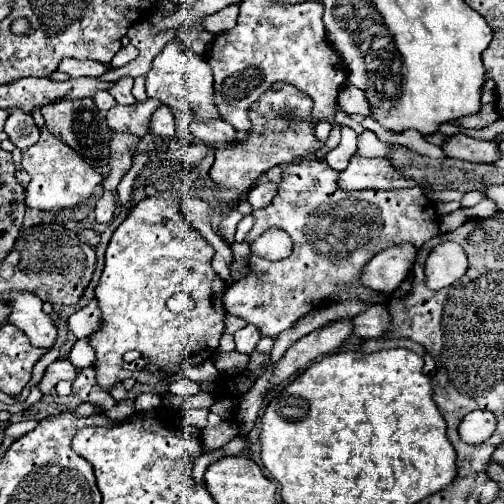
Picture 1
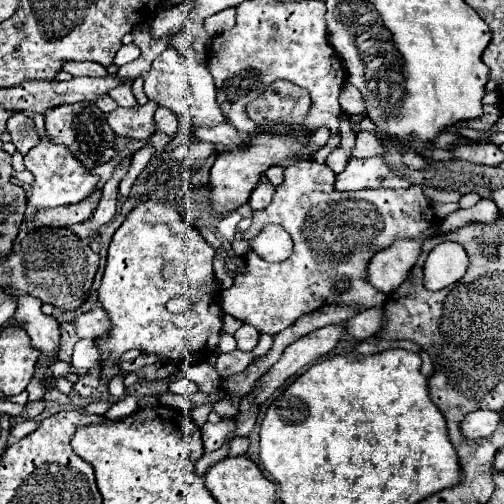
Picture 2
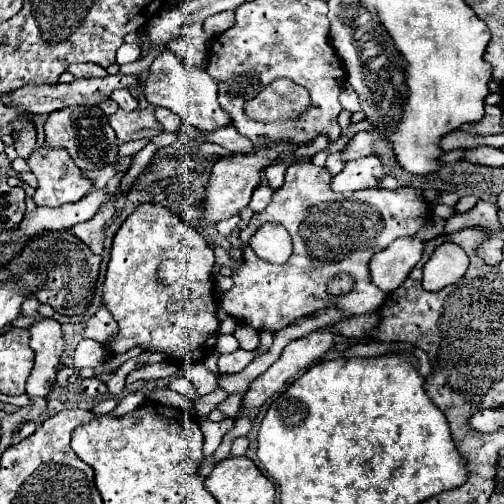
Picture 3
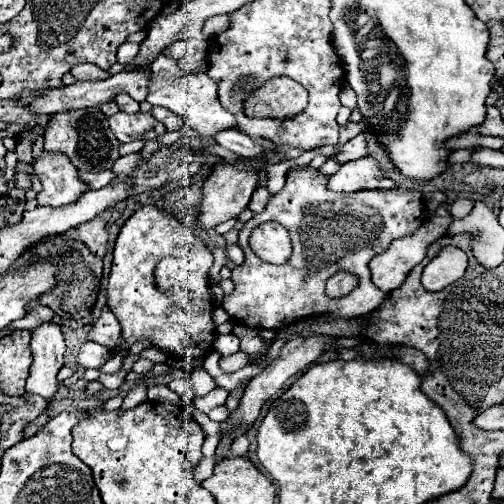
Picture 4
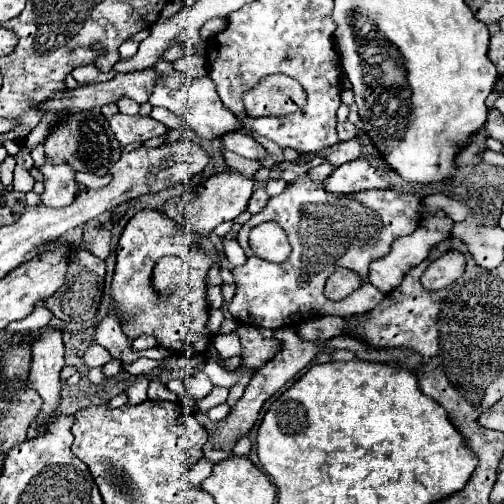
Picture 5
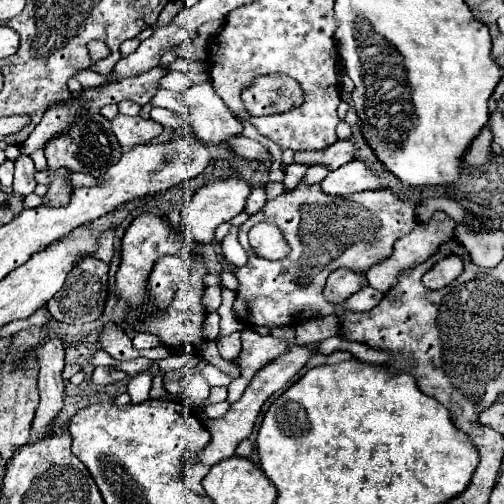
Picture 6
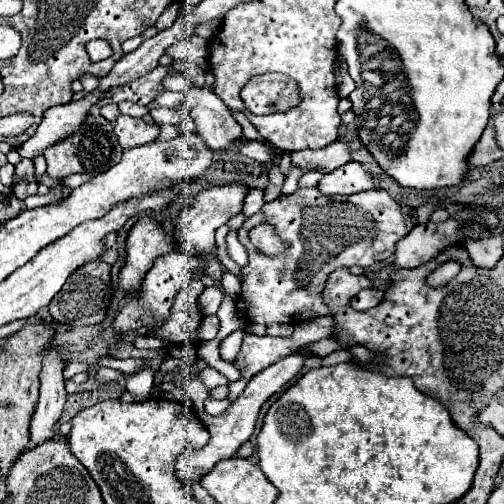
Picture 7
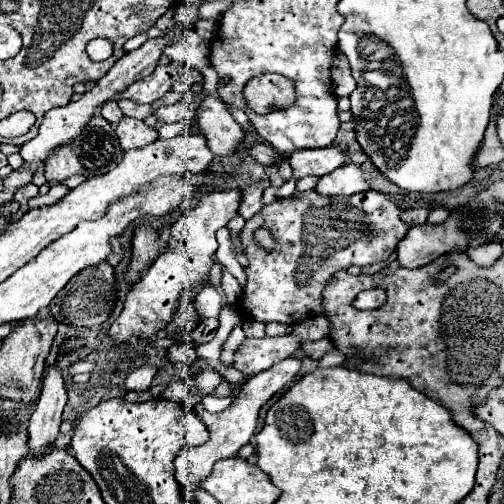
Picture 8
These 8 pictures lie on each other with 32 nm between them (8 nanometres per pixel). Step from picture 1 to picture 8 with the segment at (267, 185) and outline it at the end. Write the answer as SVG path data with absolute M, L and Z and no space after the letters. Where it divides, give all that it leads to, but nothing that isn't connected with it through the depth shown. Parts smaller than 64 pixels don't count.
M248 186L244 188L244 202L240 204L240 216L242 218L252 218L256 212L260 212L262 208L262 190L260 188L254 188L254 186Z

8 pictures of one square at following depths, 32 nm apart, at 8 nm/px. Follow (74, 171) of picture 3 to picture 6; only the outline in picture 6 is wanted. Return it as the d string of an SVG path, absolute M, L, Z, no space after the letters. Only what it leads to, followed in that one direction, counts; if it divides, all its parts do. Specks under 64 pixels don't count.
M46 168L44 172L50 178L48 192L44 194L44 204L48 204L48 206L66 206L72 198L72 192L74 192L72 180L70 180L72 172L68 168L58 168L58 170Z

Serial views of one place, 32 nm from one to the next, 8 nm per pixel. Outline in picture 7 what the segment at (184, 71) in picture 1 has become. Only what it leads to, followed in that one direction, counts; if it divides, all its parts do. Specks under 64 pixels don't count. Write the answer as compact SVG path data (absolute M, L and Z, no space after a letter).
M192 86L190 90L186 90L184 94L178 94L178 92L160 92L154 100L156 106L164 106L164 108L180 108L180 106L186 106L190 108L190 118L194 120L194 128L196 128L196 134L206 142L208 148L212 150L226 150L228 144L236 138L242 136L242 126L234 120L232 112L228 110L228 106L214 94L212 88L206 88L206 86Z

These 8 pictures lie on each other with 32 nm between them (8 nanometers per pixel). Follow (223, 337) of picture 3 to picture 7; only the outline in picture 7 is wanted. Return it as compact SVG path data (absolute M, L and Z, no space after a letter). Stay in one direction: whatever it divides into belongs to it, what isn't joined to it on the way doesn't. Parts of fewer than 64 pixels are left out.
M236 330L228 338L222 340L222 344L220 344L220 356L222 356L222 360L232 362L236 358L236 354L240 350L240 344L242 344L242 334L244 334L242 330Z

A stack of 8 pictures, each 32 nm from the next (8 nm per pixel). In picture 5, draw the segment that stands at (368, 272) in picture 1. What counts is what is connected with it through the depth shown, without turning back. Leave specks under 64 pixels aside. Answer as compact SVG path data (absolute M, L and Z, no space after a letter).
M428 216L428 226L426 224L420 224L420 228L416 228L416 232L404 236L404 238L398 238L392 242L392 248L388 252L388 256L382 256L382 258L376 258L372 264L370 264L370 282L380 288L384 294L388 294L392 288L398 288L396 284L400 284L404 280L404 274L418 266L430 252L430 248L434 244L438 244L440 240L448 238L450 236L450 228L452 228L452 220L446 216L446 218L438 218L438 216Z

